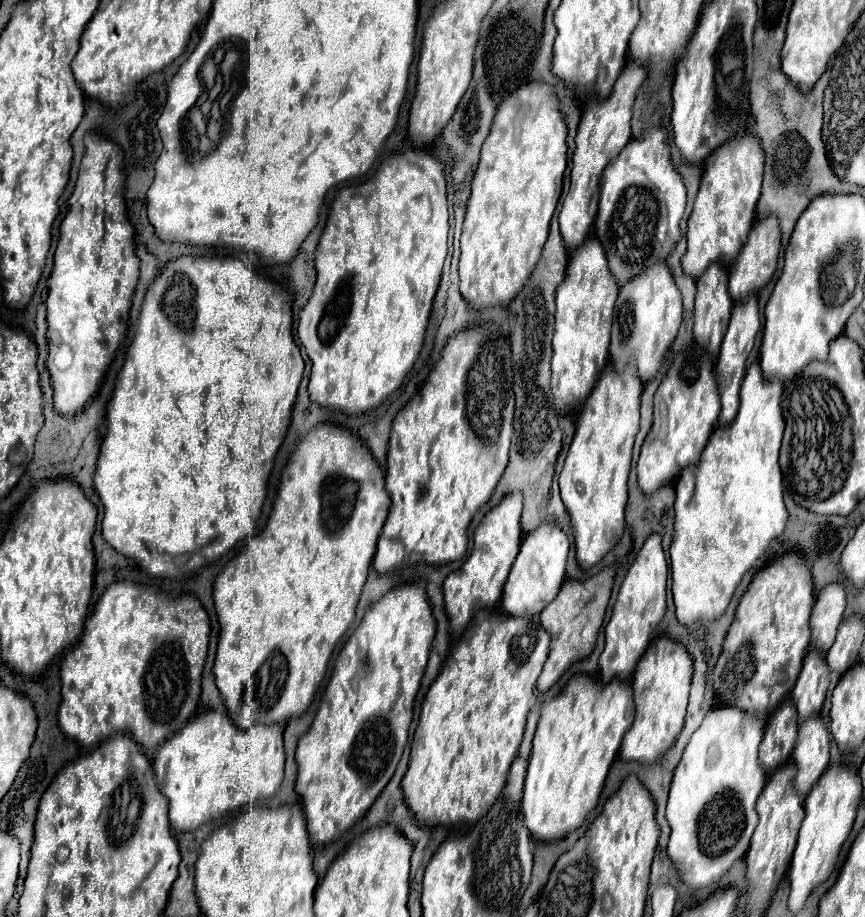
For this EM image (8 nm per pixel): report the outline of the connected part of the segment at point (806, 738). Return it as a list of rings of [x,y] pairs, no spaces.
[[[811,716],[799,726],[793,762],[797,766],[793,784],[805,798],[829,766],[829,724],[825,718]]]

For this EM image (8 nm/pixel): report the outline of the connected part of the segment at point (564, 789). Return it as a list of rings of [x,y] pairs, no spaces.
[[[575,676],[569,680],[565,690],[547,700],[541,710],[537,732],[533,738],[533,756],[529,756],[525,792],[521,800],[523,822],[531,836],[541,842],[553,842],[565,838],[565,834],[577,830],[587,814],[597,806],[601,788],[605,784],[611,762],[617,756],[623,734],[633,724],[633,688],[629,682],[611,680],[609,684],[599,684],[591,676]]]

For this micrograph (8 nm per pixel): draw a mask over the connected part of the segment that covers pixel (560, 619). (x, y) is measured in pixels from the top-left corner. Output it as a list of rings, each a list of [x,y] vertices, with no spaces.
[[[607,568],[601,574],[593,576],[591,580],[585,580],[585,582],[565,580],[557,598],[541,612],[541,626],[551,636],[549,658],[547,658],[545,668],[537,680],[537,690],[541,694],[547,692],[573,662],[579,662],[593,652],[595,642],[597,642],[597,634],[599,634],[599,628],[601,628],[603,618],[605,618],[607,604],[609,604],[613,576],[615,576],[615,572]]]

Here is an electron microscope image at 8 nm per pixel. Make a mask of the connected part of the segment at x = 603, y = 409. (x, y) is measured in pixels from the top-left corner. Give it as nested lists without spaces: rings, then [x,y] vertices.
[[[629,364],[623,374],[613,374],[611,366],[607,366],[579,414],[575,438],[559,476],[559,486],[581,568],[595,566],[619,542],[625,530],[627,478],[631,470],[633,442],[639,430],[641,392],[643,382],[635,376],[633,364]]]

